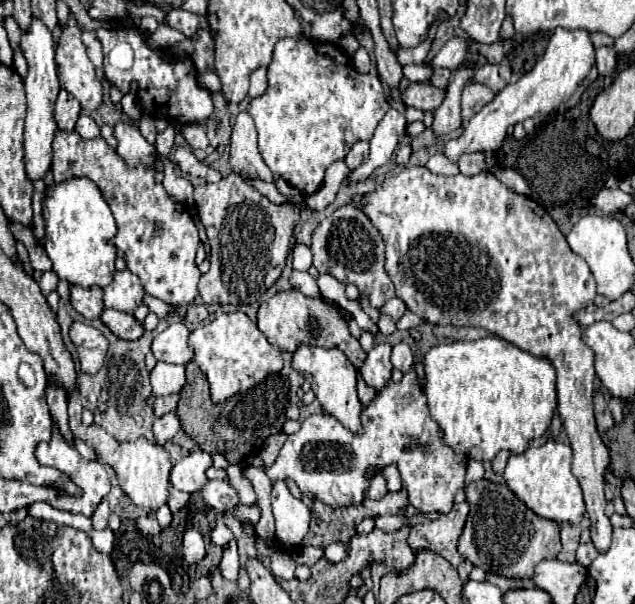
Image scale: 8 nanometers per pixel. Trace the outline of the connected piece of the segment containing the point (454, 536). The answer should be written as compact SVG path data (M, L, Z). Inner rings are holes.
M466 503L454 505L450 513L440 515L436 521L426 523L426 525L414 525L410 531L410 537L408 537L408 543L414 551L428 549L428 551L436 551L438 555L448 559L458 569L462 581L468 581L468 575L474 567L466 557L462 557L456 551L456 541L464 529L466 515L468 515Z

